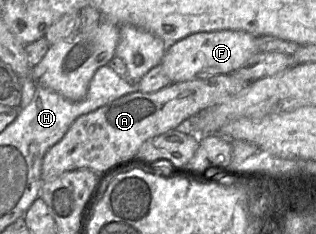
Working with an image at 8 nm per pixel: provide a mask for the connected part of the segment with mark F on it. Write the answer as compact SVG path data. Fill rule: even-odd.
M234 30L198 32L168 46L160 65L169 80L178 83L199 77L232 74L256 52L258 52L256 37L247 32Z

